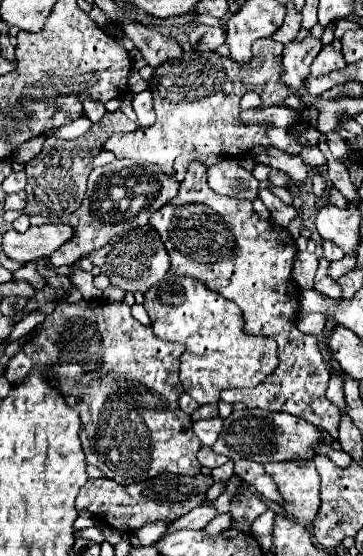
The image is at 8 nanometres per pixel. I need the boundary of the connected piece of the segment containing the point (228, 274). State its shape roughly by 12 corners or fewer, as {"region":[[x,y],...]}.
{"region":[[192,161],[150,225],[170,273],[234,301],[278,369],[226,403],[338,437],[316,337],[296,329],[292,235]]}

